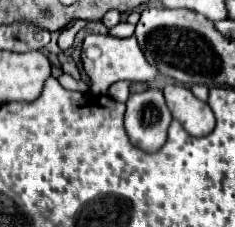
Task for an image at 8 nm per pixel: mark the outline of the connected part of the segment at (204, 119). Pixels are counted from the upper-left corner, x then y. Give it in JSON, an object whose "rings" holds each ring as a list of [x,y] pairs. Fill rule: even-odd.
{"rings":[[[166,85],[164,97],[174,119],[194,137],[206,137],[214,129],[214,115],[208,103],[196,99],[188,87]]]}

